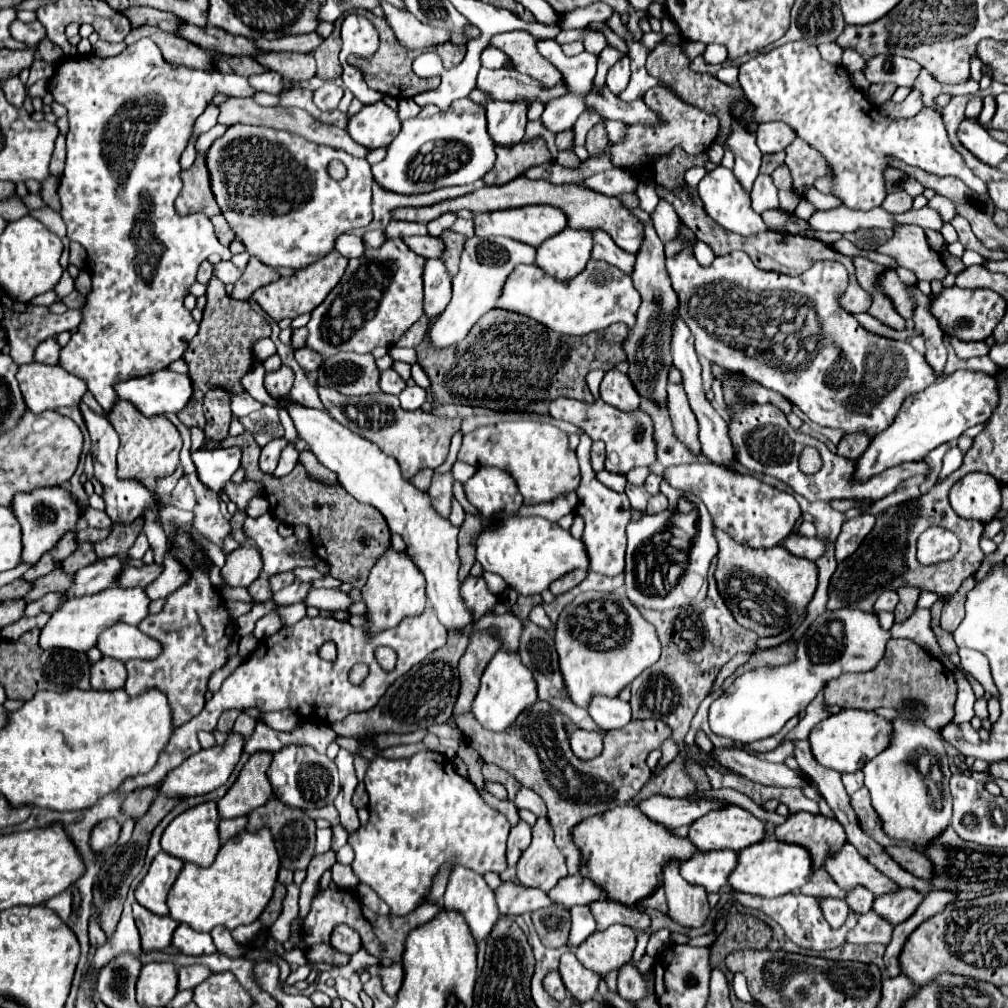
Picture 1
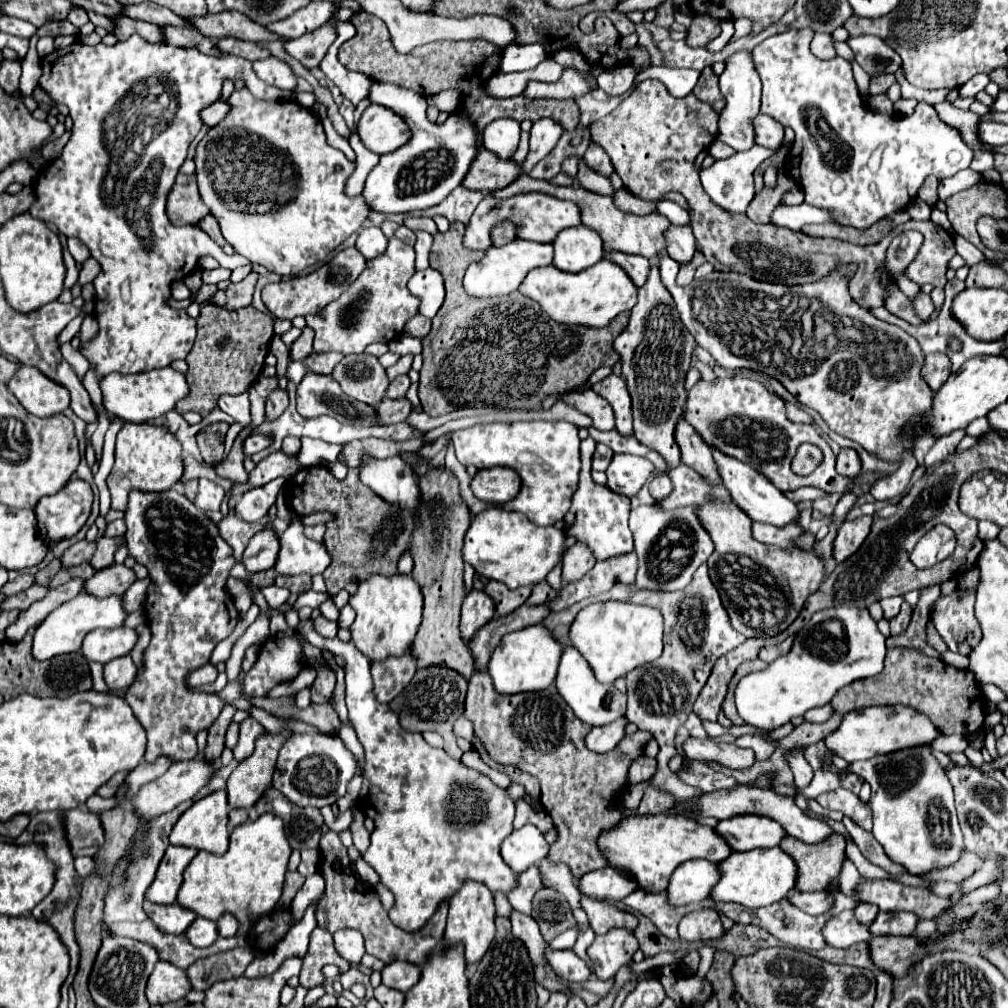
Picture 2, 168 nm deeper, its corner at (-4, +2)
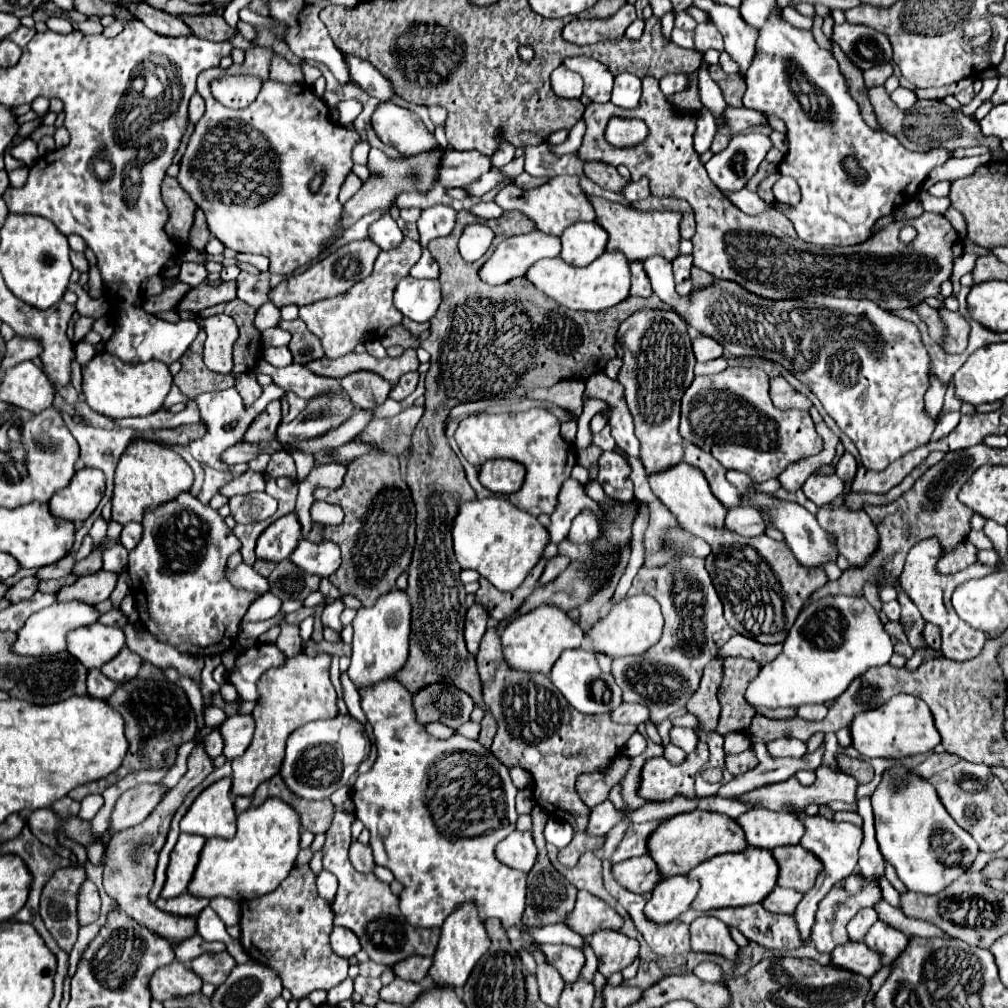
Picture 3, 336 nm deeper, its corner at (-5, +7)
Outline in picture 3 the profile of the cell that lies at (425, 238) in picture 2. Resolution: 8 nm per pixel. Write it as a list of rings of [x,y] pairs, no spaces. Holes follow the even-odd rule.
[[[423,249],[423,255],[411,269],[411,275],[417,279],[439,279],[439,265],[435,263],[435,259],[427,249]]]

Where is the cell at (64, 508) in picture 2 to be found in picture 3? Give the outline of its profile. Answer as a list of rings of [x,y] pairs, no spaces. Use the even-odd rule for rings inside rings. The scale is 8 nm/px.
[[[81,469],[75,473],[71,483],[57,491],[51,501],[51,513],[61,519],[75,521],[77,525],[85,521],[99,505],[105,495],[105,475],[99,469]]]

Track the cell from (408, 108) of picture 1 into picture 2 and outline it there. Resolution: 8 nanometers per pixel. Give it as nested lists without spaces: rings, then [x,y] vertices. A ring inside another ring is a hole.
[[[442,90],[434,96],[428,96],[426,100],[428,100],[430,106],[436,106],[438,110],[444,110],[444,112],[450,114],[450,112],[458,110],[458,106],[462,102],[462,96],[460,96],[458,90]]]

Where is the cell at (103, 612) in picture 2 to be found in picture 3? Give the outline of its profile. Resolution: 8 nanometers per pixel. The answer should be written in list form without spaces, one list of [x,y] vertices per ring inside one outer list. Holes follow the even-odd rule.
[[[81,601],[53,603],[47,609],[41,609],[27,619],[27,623],[17,631],[17,641],[13,643],[11,649],[17,655],[33,655],[33,657],[55,655],[55,653],[65,649],[65,637],[67,637],[69,631],[73,631],[77,627],[91,625],[97,619],[99,619],[99,613],[95,611],[93,605],[87,605],[87,603],[81,603]]]

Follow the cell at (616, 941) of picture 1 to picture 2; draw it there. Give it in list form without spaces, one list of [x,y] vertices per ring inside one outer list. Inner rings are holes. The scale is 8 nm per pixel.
[[[616,928],[602,936],[596,936],[588,948],[588,956],[594,964],[594,974],[600,980],[614,978],[614,974],[628,962],[632,962],[634,952],[638,950],[638,940],[630,930]]]

